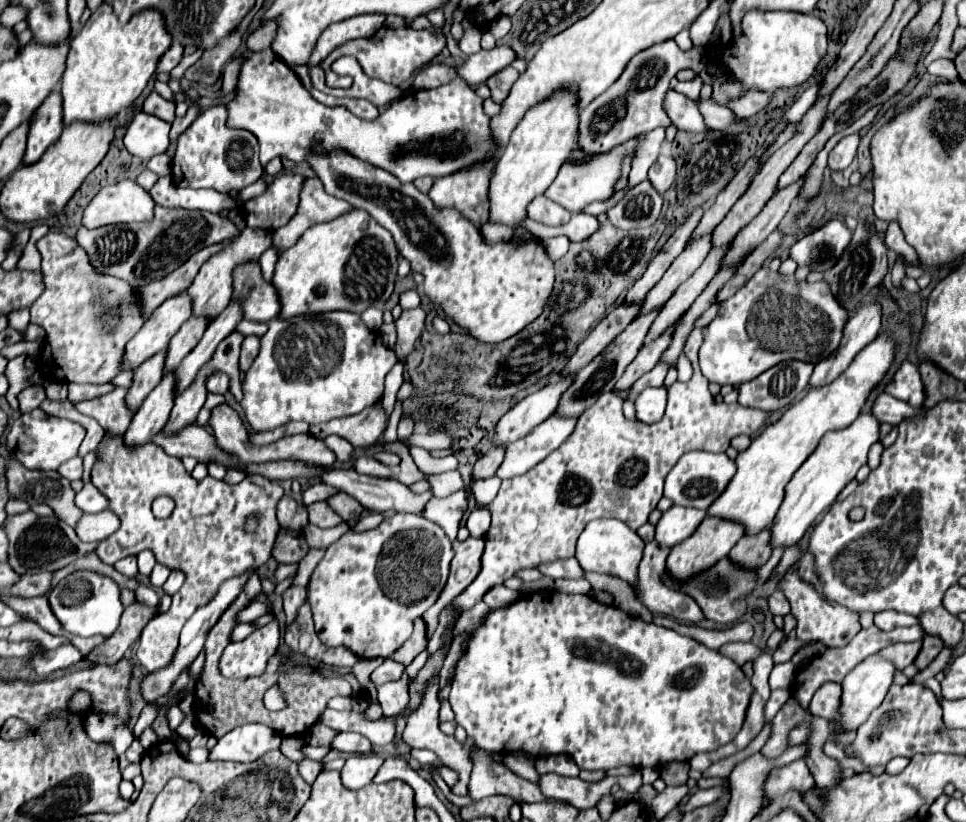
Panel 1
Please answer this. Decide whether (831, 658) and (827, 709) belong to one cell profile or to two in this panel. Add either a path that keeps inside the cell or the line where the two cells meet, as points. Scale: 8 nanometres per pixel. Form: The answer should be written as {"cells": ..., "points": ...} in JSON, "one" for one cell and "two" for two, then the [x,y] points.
{"cells":"two","points":[[808,709],[809,702],[811,701],[813,694],[821,687],[821,684],[830,681],[842,683]]}

